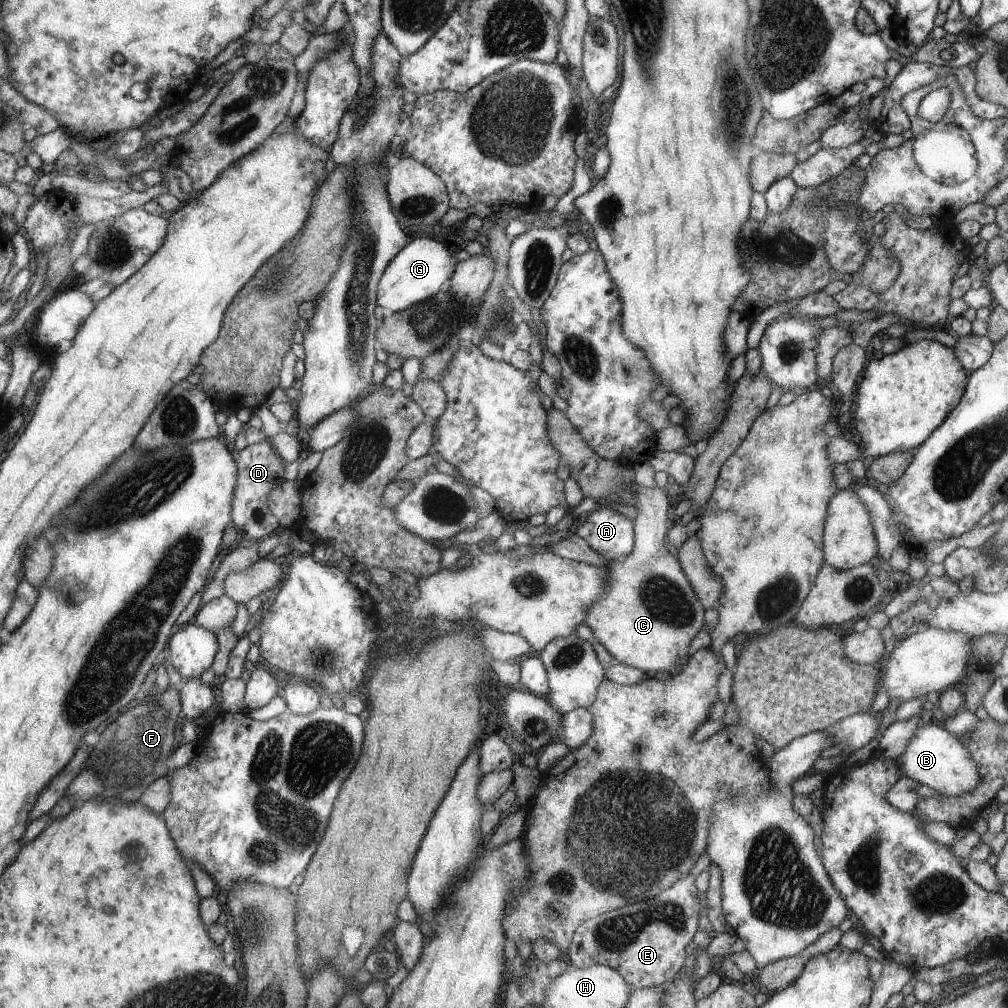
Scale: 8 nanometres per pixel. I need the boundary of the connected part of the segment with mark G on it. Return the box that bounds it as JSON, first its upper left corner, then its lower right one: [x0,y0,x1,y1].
[378,238,460,314]

